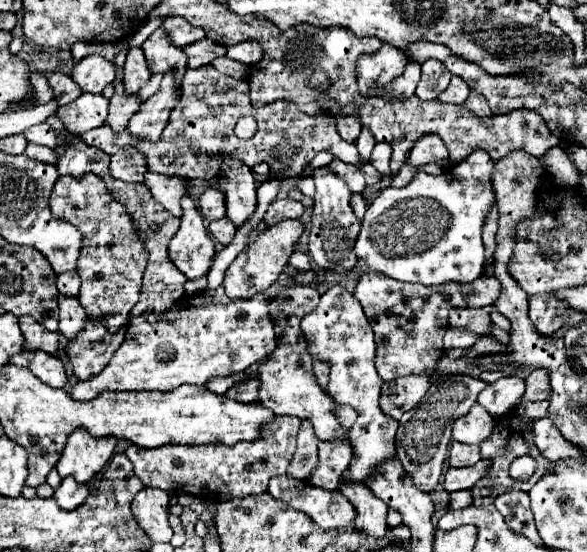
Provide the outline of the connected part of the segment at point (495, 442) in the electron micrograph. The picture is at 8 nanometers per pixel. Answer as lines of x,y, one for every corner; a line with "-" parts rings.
519,399
519,401
515,403
515,407
513,407
505,417
495,419
495,429
493,429
493,433
487,437
487,441
481,443
481,455
483,455
483,459
489,459
489,461
491,461
491,467
489,467
487,475
485,475
485,477
473,487
473,491
471,491
471,495
473,495
473,505
481,505
479,487
487,485
489,481
491,481
495,487
521,489
521,491
529,491
529,489
537,483
537,479
539,479
541,473
535,473
527,483
517,483
517,481
513,481
513,479
509,477
507,469
509,469
511,461
517,459
517,457
521,457
521,455
531,455
533,459
537,459
537,463
539,463
537,471
543,471
545,475
551,471
553,465
551,465
545,457
541,457
541,453
539,453
539,449
537,449
537,445
535,445
535,441
533,441
533,423
535,423
537,419
541,419
541,417
547,415
547,407
549,407
549,401
527,401
527,399

